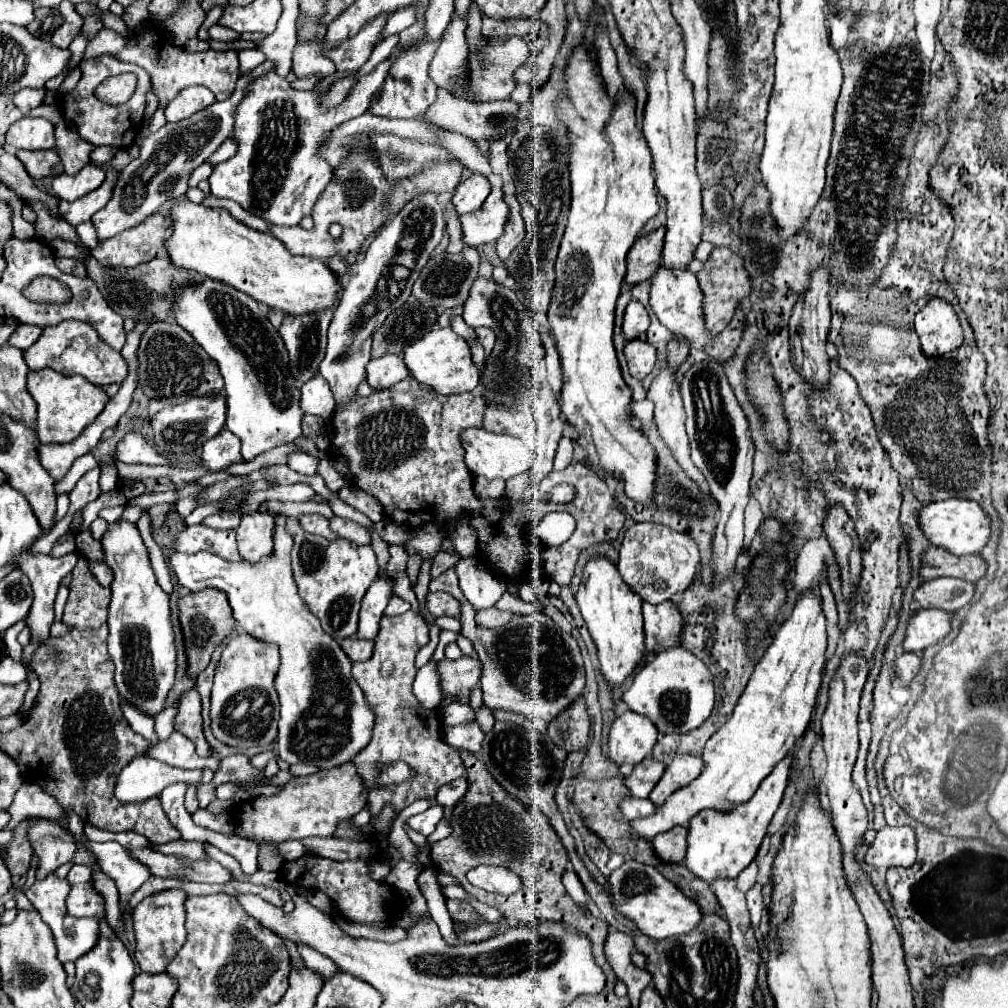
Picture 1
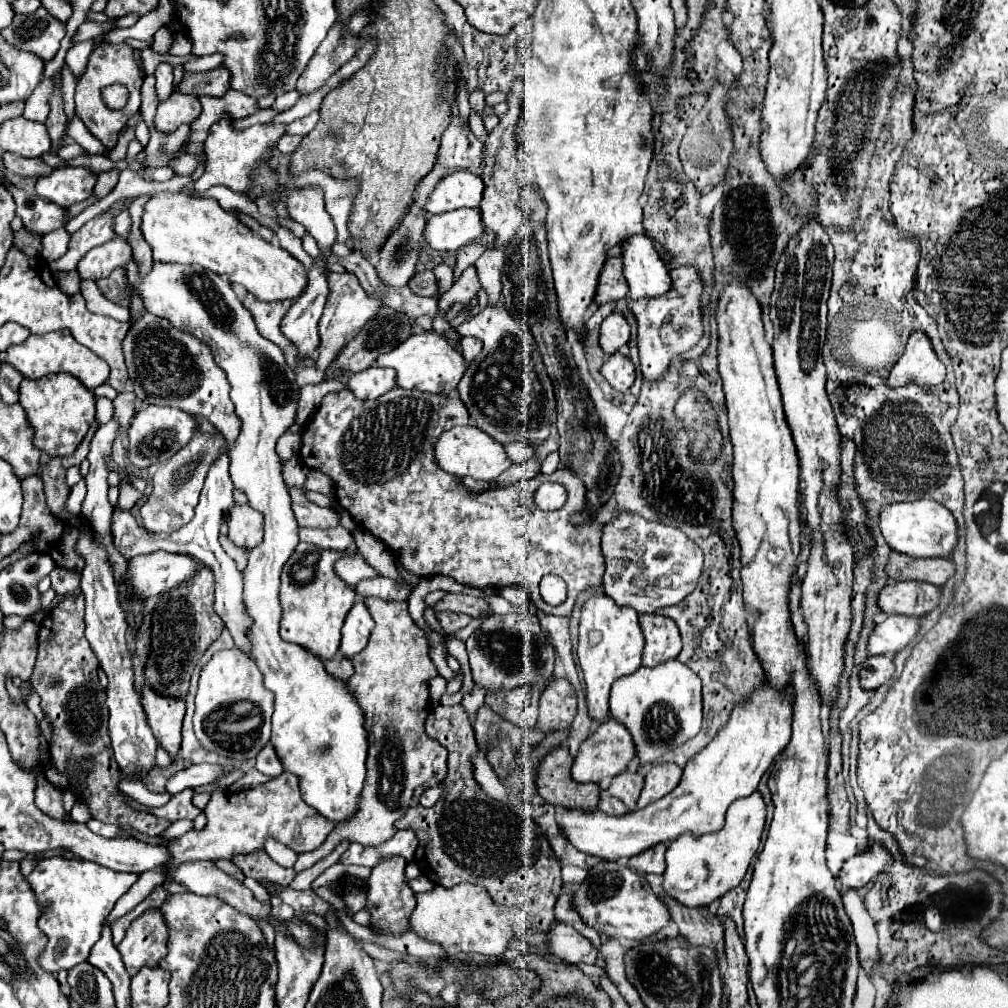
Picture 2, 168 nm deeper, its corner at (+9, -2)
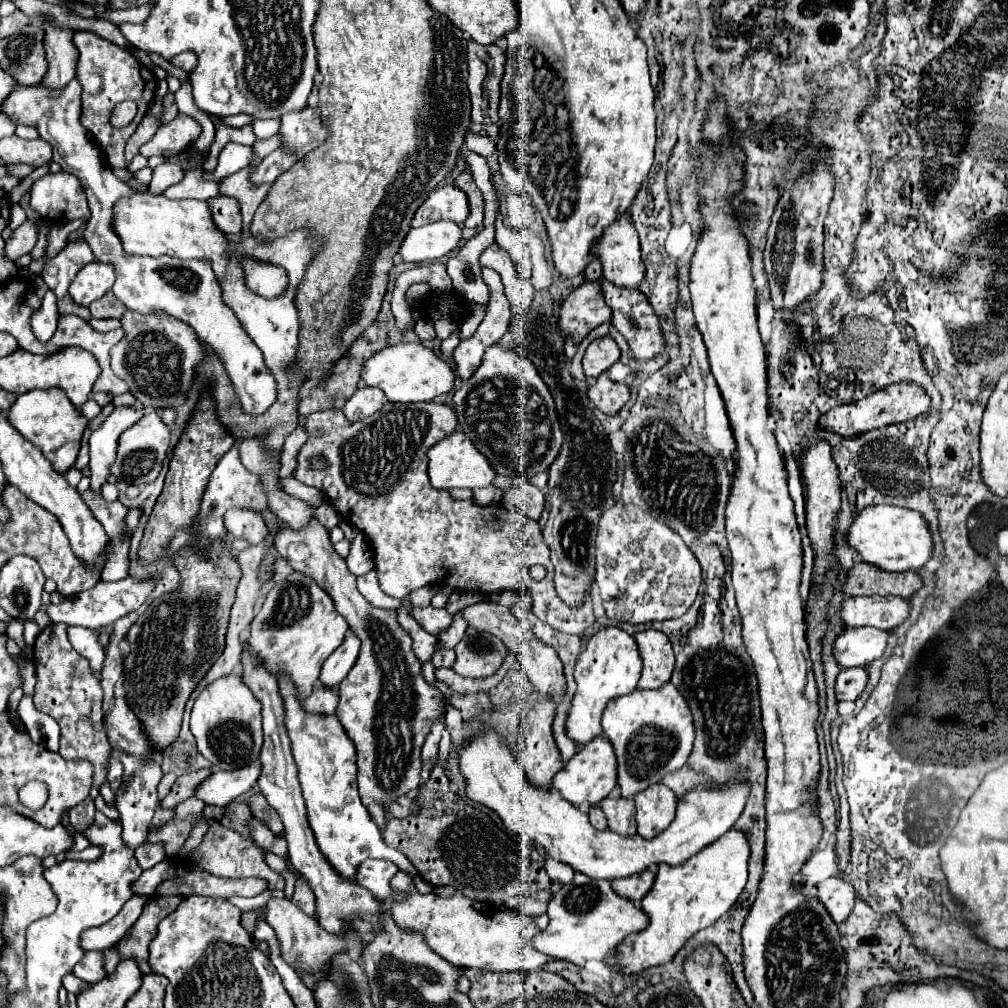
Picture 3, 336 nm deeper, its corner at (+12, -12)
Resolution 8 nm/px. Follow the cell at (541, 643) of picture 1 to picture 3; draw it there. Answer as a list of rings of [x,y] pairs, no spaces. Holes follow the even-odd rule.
[[[476,628],[466,630],[460,644],[454,646],[454,652],[456,660],[452,664],[452,670],[466,678],[492,676],[506,656],[506,648],[496,636],[480,632]]]

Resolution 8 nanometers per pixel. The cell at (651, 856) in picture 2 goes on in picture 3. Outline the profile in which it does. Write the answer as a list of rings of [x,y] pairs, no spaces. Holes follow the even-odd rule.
[[[640,872],[640,876],[628,876],[628,878],[620,878],[620,880],[612,880],[610,886],[618,896],[624,896],[626,900],[632,902],[640,902],[648,890],[654,884],[654,874],[648,872]]]

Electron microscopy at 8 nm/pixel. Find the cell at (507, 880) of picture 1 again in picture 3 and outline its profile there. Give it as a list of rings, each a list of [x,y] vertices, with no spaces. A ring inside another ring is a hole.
[[[402,870],[394,874],[392,886],[400,892],[408,890],[410,894],[404,902],[392,908],[392,918],[398,924],[398,928],[406,932],[420,932],[426,944],[450,964],[490,972],[532,972],[552,960],[542,952],[536,952],[528,944],[528,940],[538,932],[536,924],[528,916],[522,916],[514,910],[498,908],[488,902],[470,900],[462,892],[456,892],[452,898],[440,898],[434,892],[422,896],[412,886],[412,878]]]

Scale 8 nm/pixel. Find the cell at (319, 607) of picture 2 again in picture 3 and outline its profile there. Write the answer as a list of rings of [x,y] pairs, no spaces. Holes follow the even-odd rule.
[[[294,572],[284,582],[278,582],[268,592],[260,612],[254,616],[254,620],[250,624],[250,636],[248,636],[246,644],[248,644],[248,652],[252,654],[252,658],[256,658],[256,662],[260,662],[272,676],[276,676],[276,678],[280,678],[282,674],[290,676],[296,696],[304,700],[306,696],[312,694],[324,660],[344,642],[346,632],[348,632],[348,624],[346,624],[344,616],[340,616],[336,612],[332,598],[318,584],[314,584],[308,576]]]

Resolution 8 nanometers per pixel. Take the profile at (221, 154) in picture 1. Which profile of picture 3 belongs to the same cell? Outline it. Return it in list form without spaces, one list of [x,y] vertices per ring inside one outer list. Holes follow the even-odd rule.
[[[166,162],[166,164],[156,166],[156,168],[154,168],[154,178],[152,178],[152,182],[150,182],[152,194],[162,194],[168,186],[178,184],[178,182],[182,180],[182,176],[184,176],[184,172],[182,172],[182,168],[176,166],[176,164]]]

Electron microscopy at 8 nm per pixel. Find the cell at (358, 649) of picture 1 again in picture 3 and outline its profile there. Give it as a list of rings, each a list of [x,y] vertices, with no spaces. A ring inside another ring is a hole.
[[[320,686],[302,702],[304,712],[318,714],[318,716],[334,714],[336,706],[338,706],[338,692],[332,688],[320,688]]]

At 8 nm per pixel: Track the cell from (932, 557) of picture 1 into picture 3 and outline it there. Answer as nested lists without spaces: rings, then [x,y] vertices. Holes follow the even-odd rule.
[[[854,562],[848,570],[848,580],[842,588],[846,596],[900,596],[910,598],[922,588],[922,580],[916,572],[880,572],[864,562]]]

